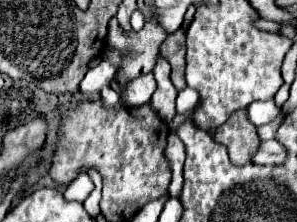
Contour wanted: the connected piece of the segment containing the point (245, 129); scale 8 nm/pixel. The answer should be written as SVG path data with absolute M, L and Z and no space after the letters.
M246 109L234 111L224 125L212 131L212 139L216 143L222 143L228 149L230 161L238 165L250 163L250 153L254 153L254 149L258 149L260 145L256 127L248 121Z

